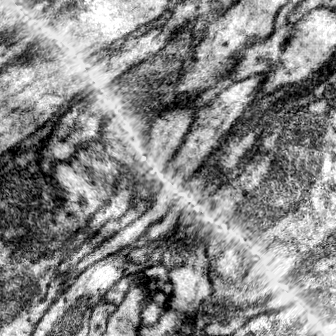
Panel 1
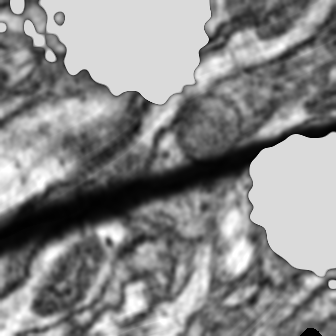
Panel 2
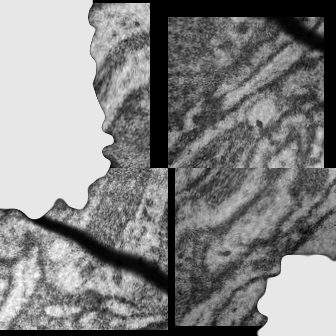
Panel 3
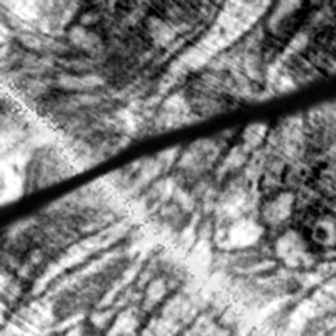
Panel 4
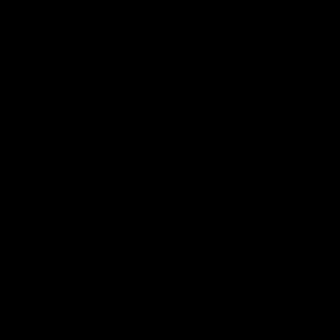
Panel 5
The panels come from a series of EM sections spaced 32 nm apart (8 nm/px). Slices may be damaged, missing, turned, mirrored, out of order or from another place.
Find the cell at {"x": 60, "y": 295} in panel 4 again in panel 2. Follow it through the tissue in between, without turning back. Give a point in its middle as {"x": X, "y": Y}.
{"x": 77, "y": 272}

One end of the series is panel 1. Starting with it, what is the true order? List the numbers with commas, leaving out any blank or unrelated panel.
1, 3, 2, 4

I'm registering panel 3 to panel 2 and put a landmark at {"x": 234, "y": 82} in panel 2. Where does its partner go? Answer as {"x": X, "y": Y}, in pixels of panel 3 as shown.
{"x": 184, "y": 252}

